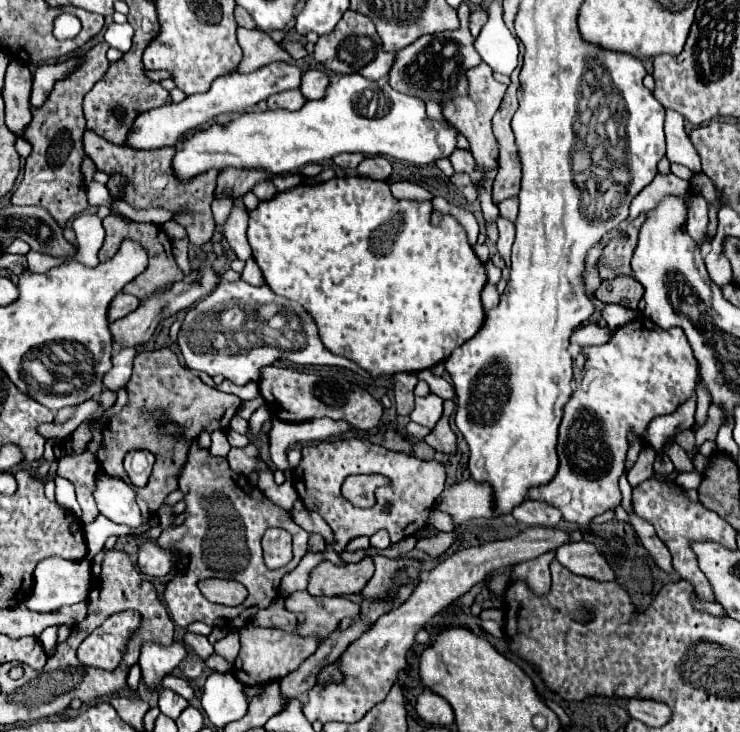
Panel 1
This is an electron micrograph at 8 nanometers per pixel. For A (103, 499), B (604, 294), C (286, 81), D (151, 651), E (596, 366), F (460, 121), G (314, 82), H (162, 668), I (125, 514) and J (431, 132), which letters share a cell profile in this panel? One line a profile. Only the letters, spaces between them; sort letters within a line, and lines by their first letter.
A I
B
C
D H
E
F
G
J

